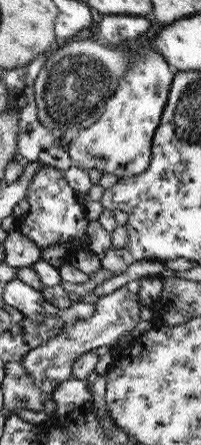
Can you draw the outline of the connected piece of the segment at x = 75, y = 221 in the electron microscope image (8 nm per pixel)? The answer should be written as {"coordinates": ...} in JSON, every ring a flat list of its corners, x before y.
{"coordinates":[[41,164,41,167,34,173,30,186,26,189,25,199,29,208,26,213,16,219,16,230,22,236,31,238,38,249,42,250,44,246,53,244,68,246,68,255,70,256,66,256,65,260,68,263,74,253,88,248,83,241,85,238,84,228,88,221,84,215,84,207,81,204,81,199,66,185,61,170]]}

